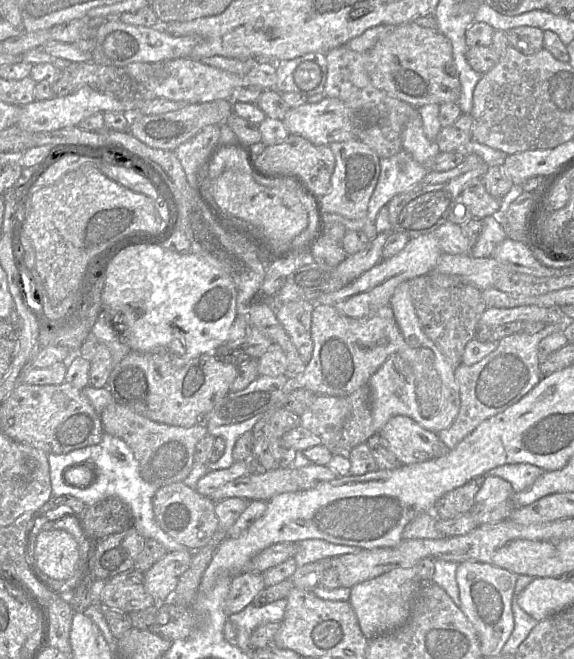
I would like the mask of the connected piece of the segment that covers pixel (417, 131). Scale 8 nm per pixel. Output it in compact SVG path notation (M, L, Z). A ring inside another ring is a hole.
M419 112L410 118L402 132L403 149L418 163L425 166L428 171L439 152L436 141L427 138L423 128L423 121Z

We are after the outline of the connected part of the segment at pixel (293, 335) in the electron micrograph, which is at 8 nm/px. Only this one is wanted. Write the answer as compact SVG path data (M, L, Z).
M292 301L276 310L276 316L306 365L312 356L311 322L314 305L310 301Z

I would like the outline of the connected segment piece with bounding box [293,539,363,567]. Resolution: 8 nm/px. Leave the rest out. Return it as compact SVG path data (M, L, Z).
M321 539L304 540L295 544L296 551L293 558L297 567L315 563L324 558L335 558L363 550L358 547L333 544Z

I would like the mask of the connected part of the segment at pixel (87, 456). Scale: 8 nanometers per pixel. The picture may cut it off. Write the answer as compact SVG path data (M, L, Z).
M104 433L97 445L67 454L48 454L48 463L52 496L72 496L87 507L107 497L117 497L130 508L133 527L143 538L155 540L166 549L167 553L188 550L158 526L152 500L159 488L143 480L131 448L122 439Z

